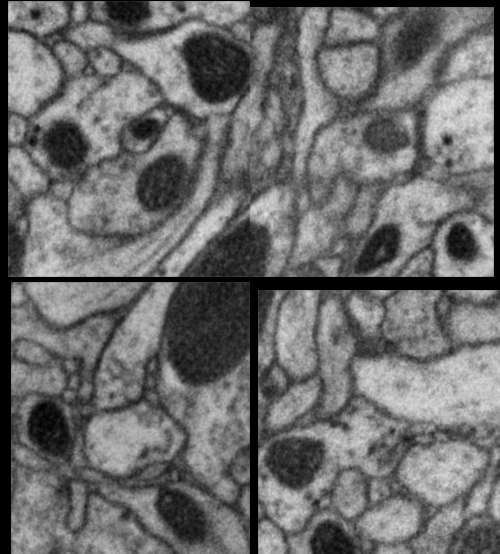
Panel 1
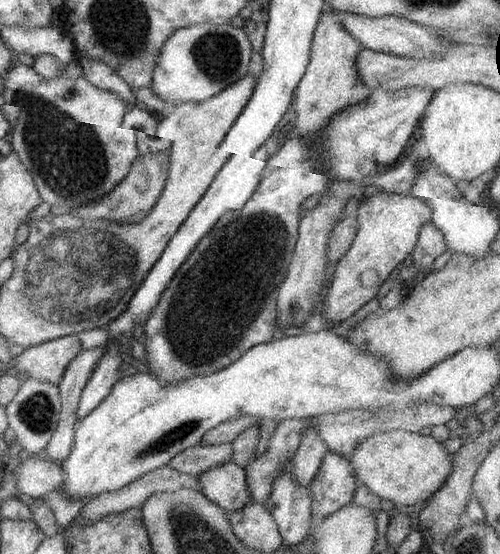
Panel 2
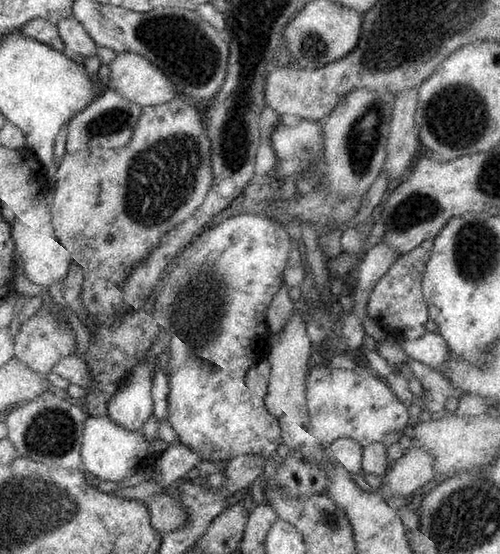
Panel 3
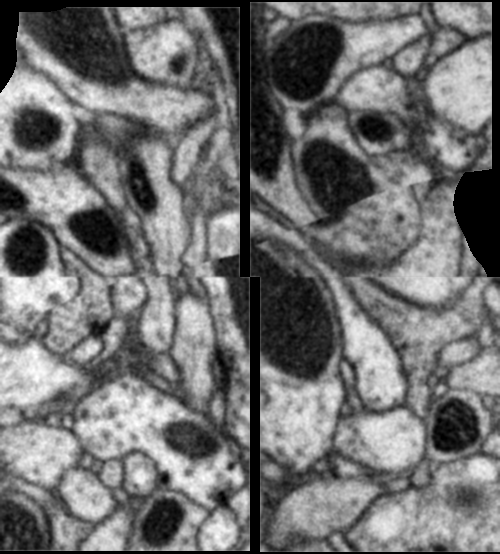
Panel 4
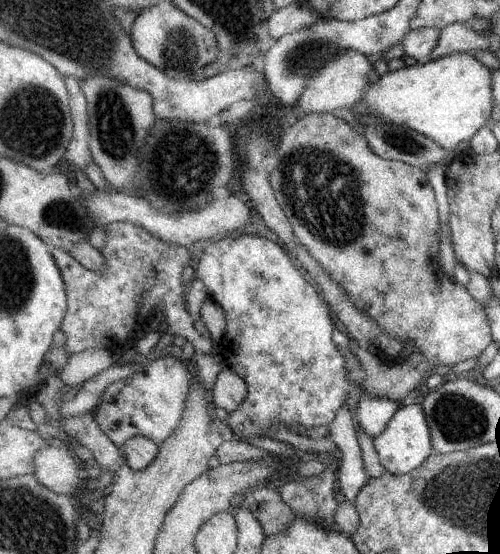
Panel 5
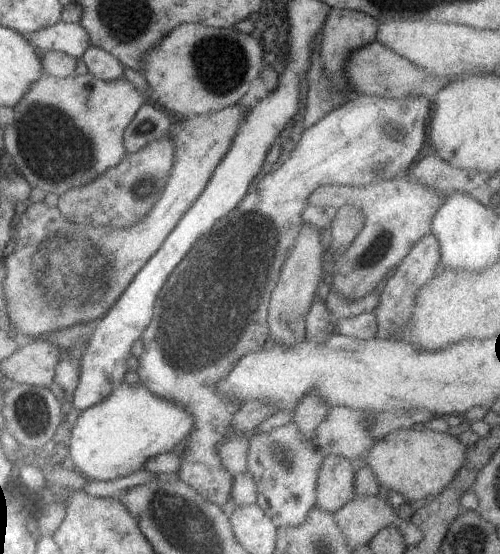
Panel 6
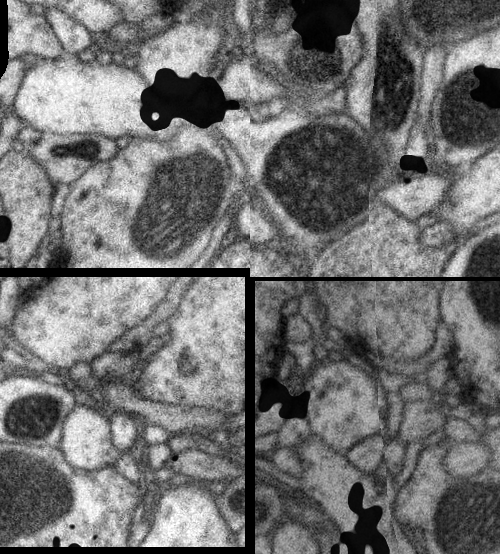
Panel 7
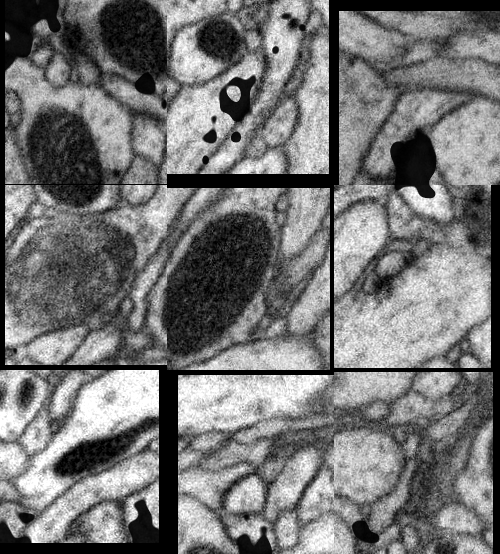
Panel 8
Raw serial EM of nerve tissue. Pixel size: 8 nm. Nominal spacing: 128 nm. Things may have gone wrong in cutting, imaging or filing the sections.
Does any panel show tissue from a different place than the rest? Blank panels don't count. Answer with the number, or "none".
none

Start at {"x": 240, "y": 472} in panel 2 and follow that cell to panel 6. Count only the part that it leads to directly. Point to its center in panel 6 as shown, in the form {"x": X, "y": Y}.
{"x": 214, "y": 308}

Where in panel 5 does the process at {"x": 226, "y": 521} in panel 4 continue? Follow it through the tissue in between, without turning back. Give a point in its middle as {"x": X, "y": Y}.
{"x": 218, "y": 540}

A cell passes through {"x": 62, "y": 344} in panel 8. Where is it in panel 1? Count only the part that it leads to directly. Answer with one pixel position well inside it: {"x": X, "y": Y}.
{"x": 20, "y": 378}

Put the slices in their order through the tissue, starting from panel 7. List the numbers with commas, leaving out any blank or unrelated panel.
7, 5, 3, 4, 1, 6, 2, 8

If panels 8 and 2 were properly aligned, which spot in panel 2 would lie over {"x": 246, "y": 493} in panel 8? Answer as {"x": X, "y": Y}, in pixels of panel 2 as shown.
{"x": 243, "y": 490}

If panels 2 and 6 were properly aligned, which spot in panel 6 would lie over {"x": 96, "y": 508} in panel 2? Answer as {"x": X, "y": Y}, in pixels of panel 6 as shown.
{"x": 88, "y": 506}

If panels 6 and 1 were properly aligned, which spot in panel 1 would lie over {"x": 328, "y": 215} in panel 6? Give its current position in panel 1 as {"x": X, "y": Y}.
{"x": 322, "y": 222}

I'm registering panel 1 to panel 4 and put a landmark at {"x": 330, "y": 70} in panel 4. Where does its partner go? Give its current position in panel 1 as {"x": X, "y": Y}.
{"x": 181, "y": 72}

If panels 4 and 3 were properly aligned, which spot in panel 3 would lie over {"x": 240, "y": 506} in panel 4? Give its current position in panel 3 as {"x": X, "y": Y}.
{"x": 255, "y": 516}

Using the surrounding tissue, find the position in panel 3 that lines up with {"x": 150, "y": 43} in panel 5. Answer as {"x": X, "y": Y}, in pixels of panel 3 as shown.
{"x": 340, "y": 34}

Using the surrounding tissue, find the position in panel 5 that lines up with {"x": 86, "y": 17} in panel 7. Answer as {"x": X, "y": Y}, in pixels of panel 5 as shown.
{"x": 413, "y": 17}

